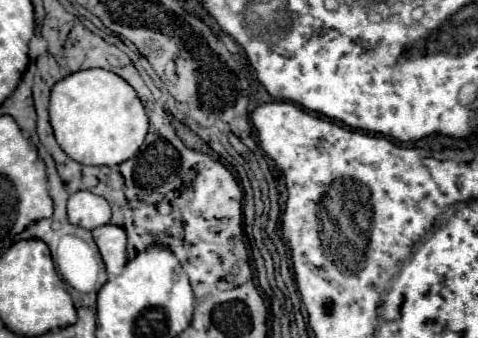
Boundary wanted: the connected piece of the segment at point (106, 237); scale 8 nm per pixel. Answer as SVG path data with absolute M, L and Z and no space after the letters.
M104 224L92 230L94 242L104 258L110 276L118 276L126 264L126 232L120 226Z

